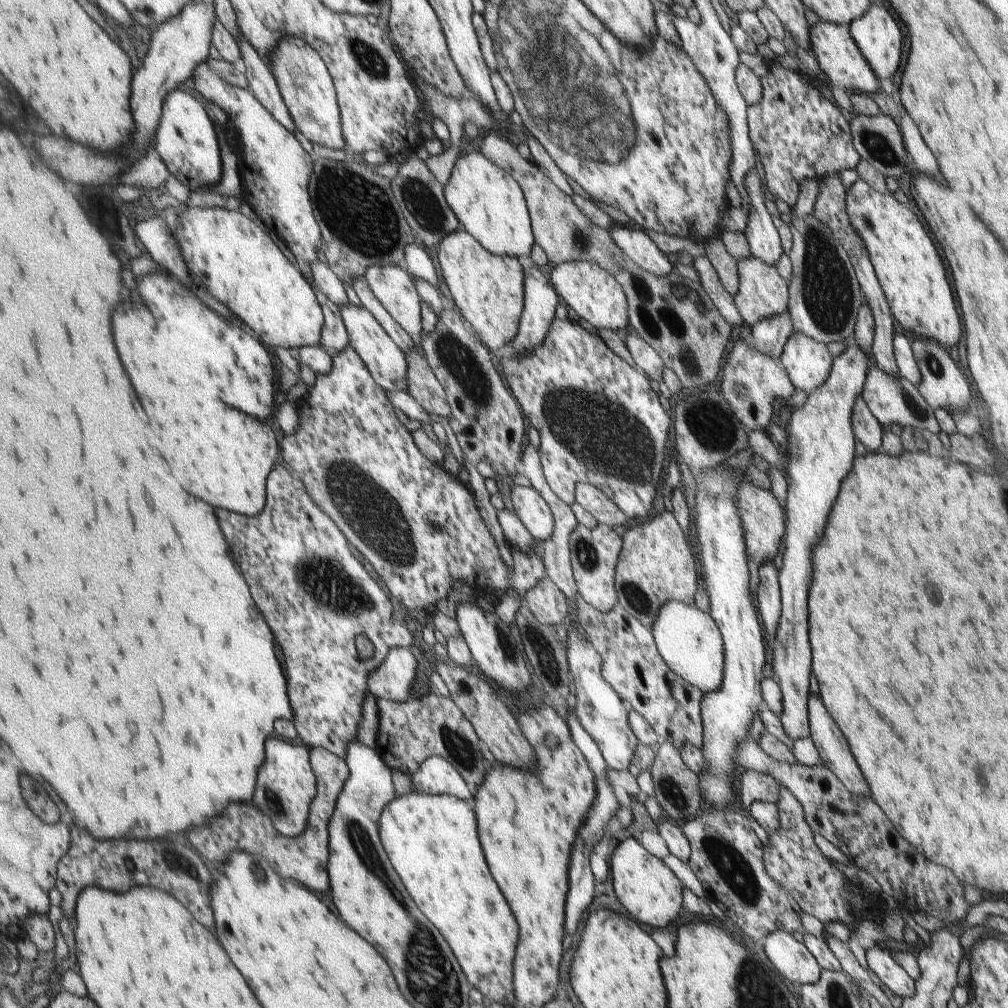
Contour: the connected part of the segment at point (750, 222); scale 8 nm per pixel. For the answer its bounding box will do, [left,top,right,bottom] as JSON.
[742,170,783,265]

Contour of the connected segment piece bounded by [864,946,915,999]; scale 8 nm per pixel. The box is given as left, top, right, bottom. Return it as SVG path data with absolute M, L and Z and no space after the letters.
M874 946L864 951L869 970L879 978L885 988L902 999L915 994L915 981L899 964L897 964L887 950Z

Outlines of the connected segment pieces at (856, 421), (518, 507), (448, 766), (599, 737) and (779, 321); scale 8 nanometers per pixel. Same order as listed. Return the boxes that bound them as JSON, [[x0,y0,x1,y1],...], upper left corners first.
[[852,396,881,452],[511,486,556,541],[411,755,474,799],[567,629,637,771],[747,310,793,359]]

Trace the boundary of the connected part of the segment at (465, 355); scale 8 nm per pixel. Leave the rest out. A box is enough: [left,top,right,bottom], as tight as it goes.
[421,305,527,476]

